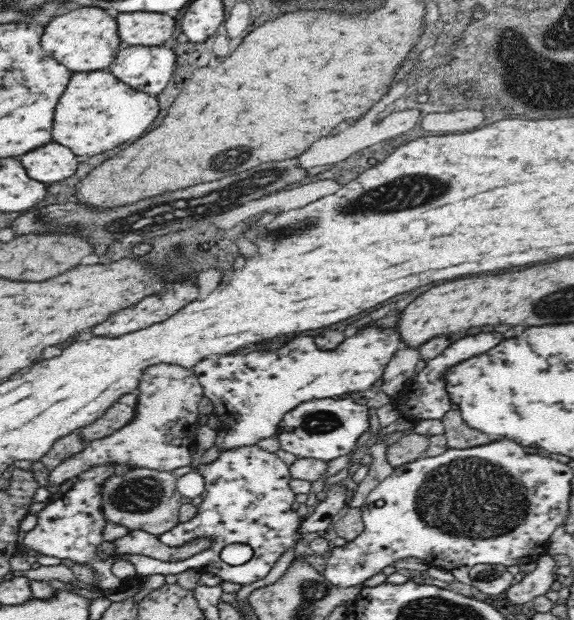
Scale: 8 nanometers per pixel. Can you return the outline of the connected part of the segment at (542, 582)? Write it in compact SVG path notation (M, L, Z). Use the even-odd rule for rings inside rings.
M550 554L540 555L536 560L536 568L531 572L526 572L525 576L509 586L504 593L504 597L510 604L526 604L533 598L544 596L550 592L554 584L554 560Z

